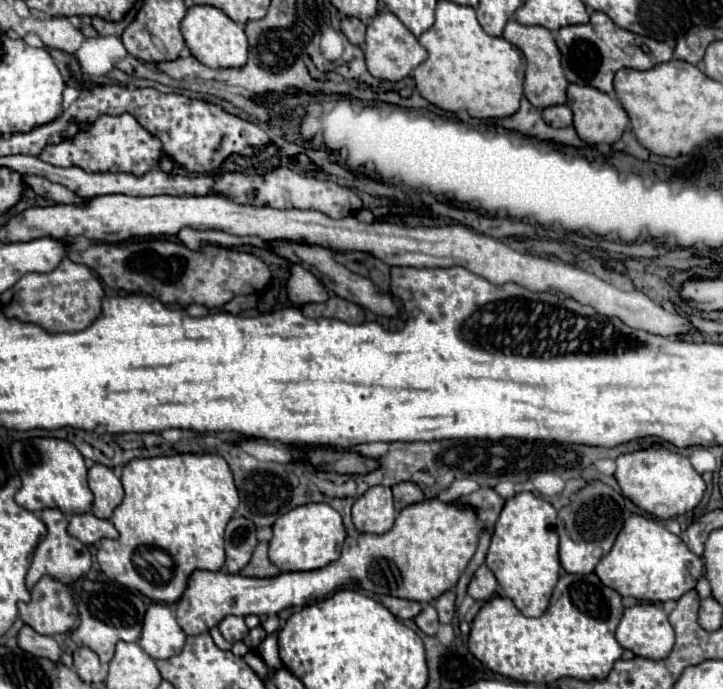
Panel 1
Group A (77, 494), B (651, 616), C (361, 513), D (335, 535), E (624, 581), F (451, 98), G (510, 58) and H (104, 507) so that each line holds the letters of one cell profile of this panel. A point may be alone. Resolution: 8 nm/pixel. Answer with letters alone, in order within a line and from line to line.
A
B
C
D
E
F G
H

